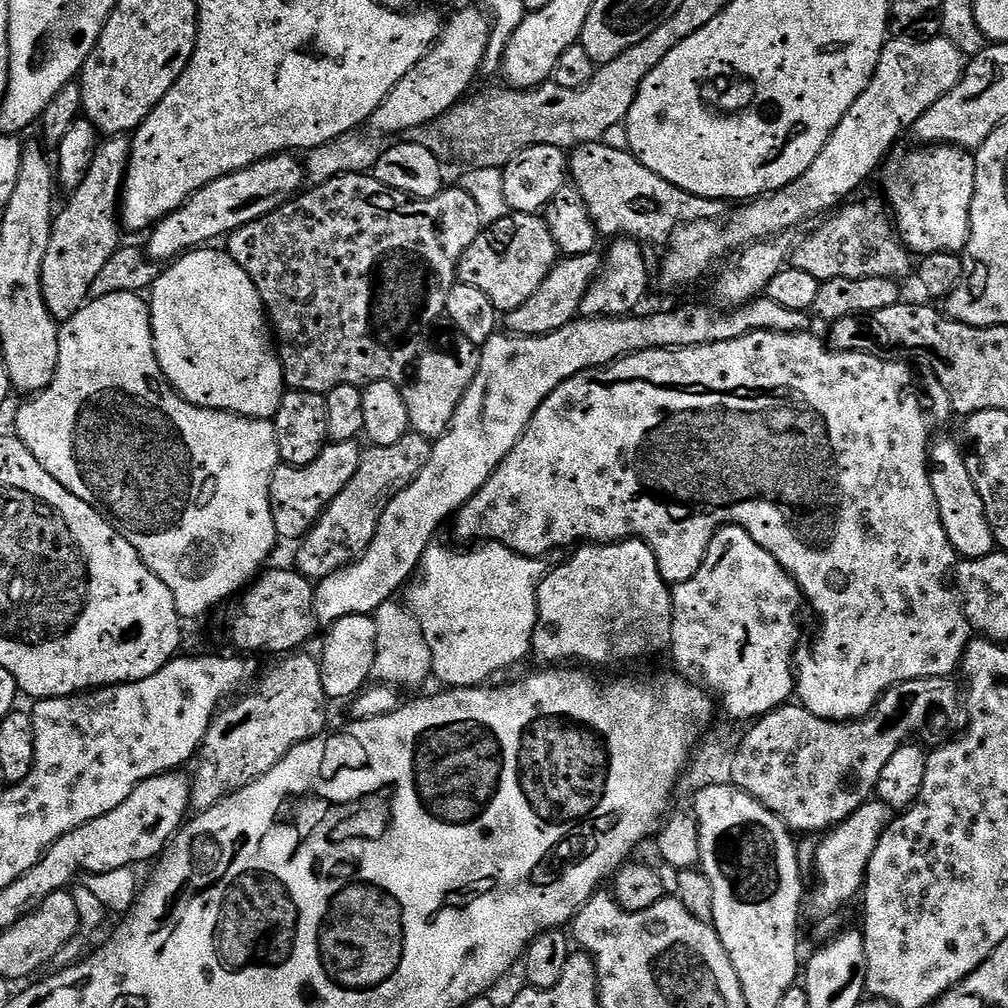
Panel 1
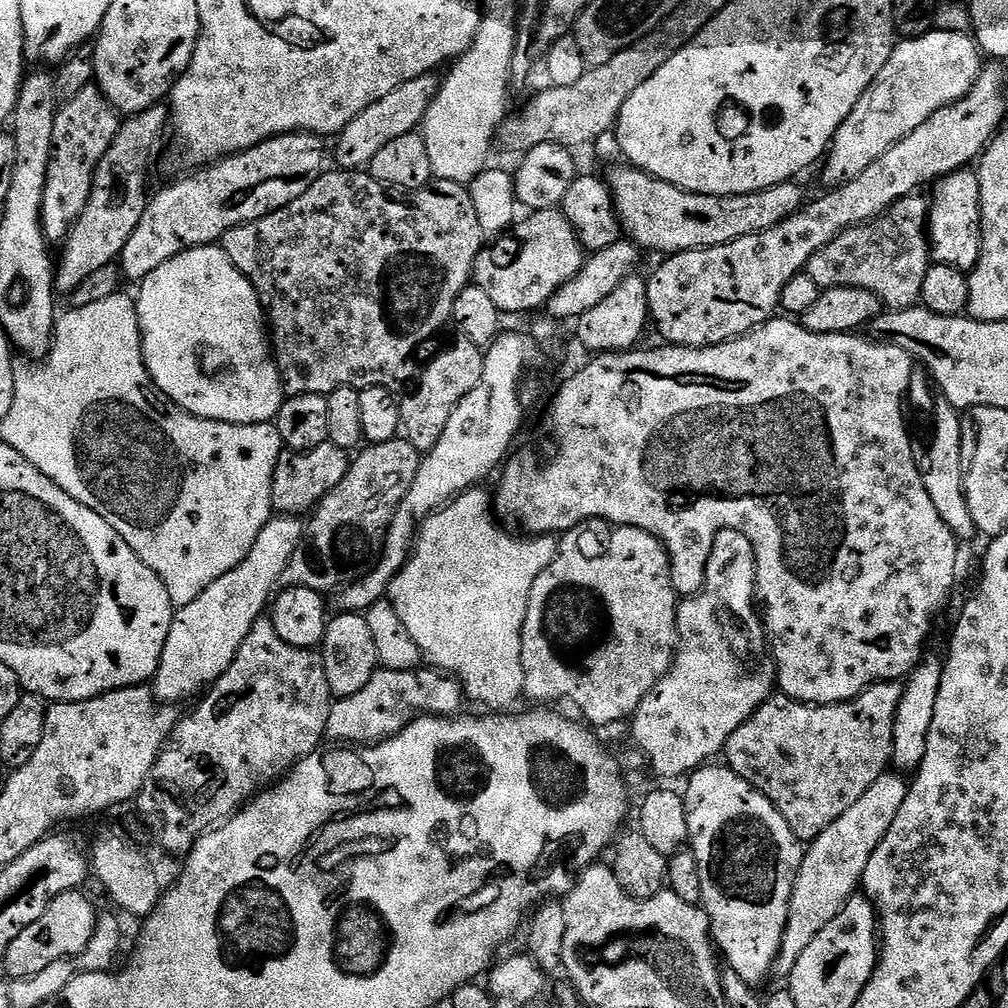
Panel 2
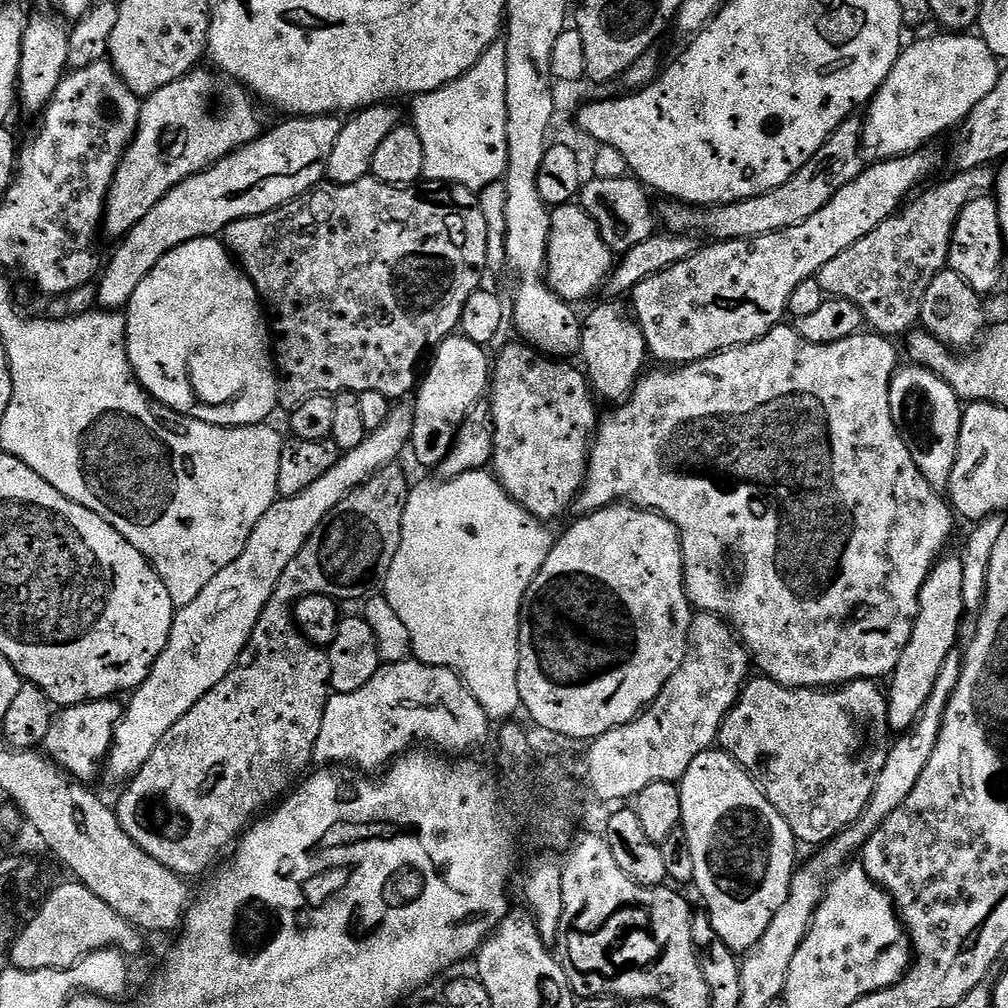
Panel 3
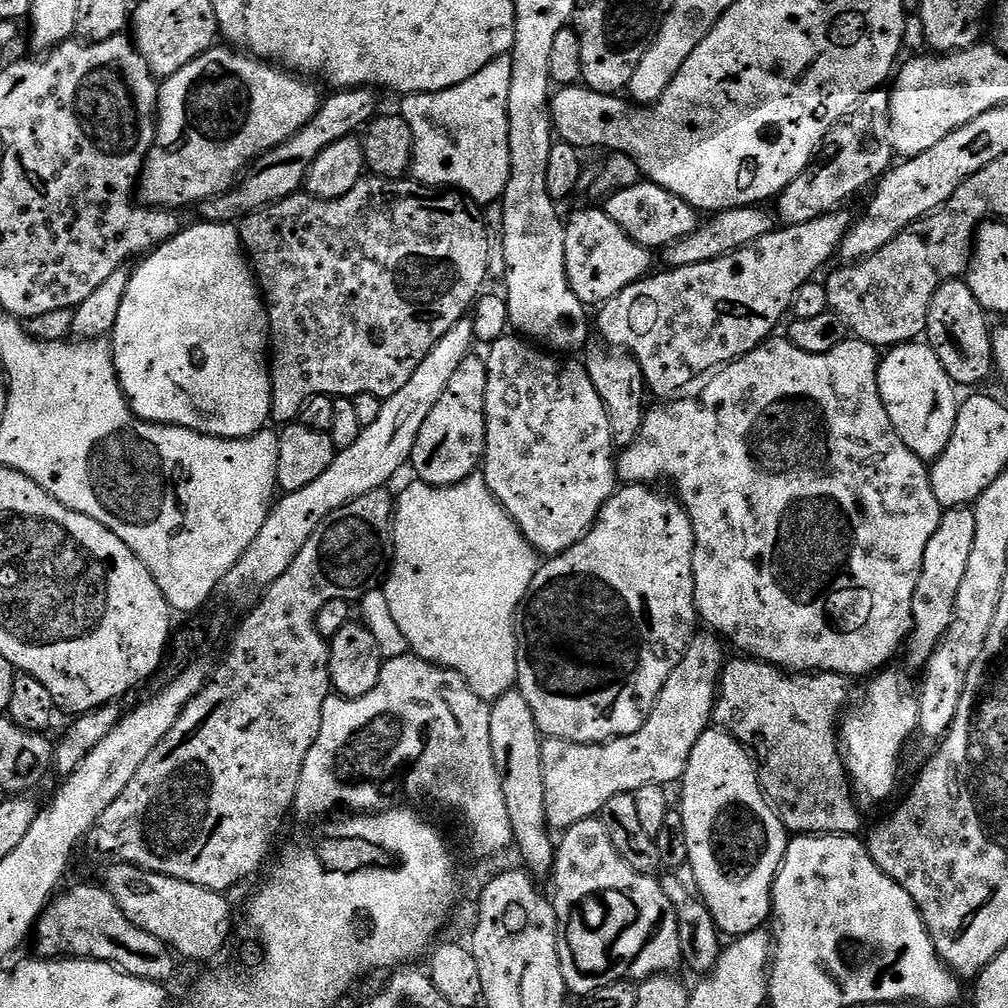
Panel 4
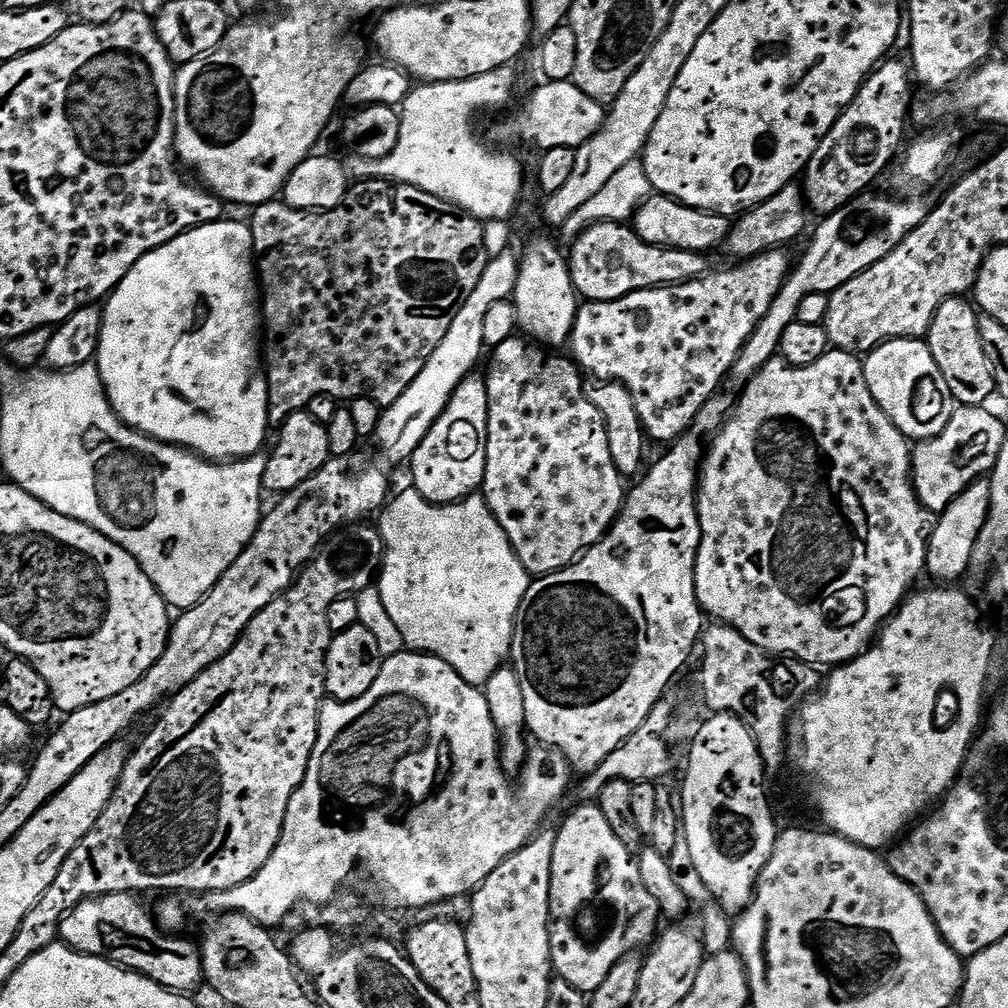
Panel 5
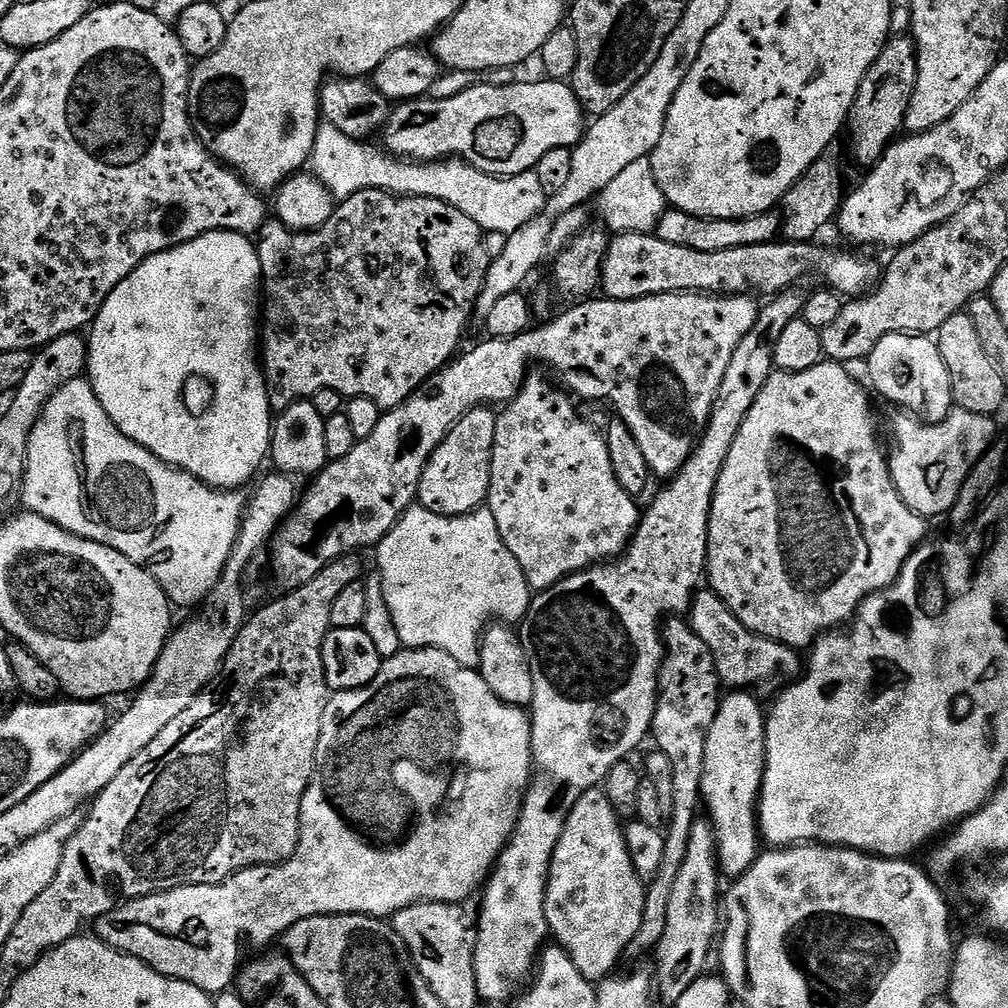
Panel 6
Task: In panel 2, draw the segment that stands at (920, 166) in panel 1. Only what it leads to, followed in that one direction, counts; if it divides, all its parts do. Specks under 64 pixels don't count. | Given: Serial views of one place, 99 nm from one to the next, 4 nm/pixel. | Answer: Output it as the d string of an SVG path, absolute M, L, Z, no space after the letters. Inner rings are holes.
M975 171L952 172L935 181L936 197L930 200L928 242L935 263L959 268L967 274L980 257L980 178Z

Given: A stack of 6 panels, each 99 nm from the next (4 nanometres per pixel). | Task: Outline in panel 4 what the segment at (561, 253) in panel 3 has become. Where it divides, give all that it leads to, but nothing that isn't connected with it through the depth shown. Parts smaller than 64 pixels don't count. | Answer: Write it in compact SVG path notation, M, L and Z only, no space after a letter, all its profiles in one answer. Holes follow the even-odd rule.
M603 207L578 209L572 217L567 217L564 233L568 281L574 294L578 294L578 298L586 306L605 304L653 271L653 253L631 240L618 226L618 222L605 214Z

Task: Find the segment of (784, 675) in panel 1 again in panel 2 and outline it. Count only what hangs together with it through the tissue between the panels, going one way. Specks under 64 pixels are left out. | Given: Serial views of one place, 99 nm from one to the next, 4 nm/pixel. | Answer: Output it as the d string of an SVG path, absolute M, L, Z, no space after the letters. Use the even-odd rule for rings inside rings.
M723 528L718 534L718 538L714 540L712 553L708 559L708 570L704 575L704 586L696 593L695 596L690 596L681 599L676 605L676 629L680 635L679 641L675 647L676 656L672 659L672 668L663 676L652 689L646 694L646 698L642 698L642 702L635 710L631 717L630 725L632 724L632 736L636 739L636 744L640 748L644 748L644 752L648 755L648 760L652 763L652 768L655 775L659 776L685 776L696 771L701 767L711 756L716 756L725 751L728 747L728 739L730 734L734 734L734 730L738 730L738 726L742 726L742 722L746 722L746 718L750 718L756 712L756 709L773 695L774 692L774 668L766 659L766 633L764 631L764 622L759 611L752 612L748 616L748 621L745 622L744 628L748 632L744 632L740 636L740 640L736 637L736 632L731 628L732 616L728 612L720 612L720 608L716 604L756 604L758 597L756 595L756 555L752 549L752 543L738 530L733 528Z

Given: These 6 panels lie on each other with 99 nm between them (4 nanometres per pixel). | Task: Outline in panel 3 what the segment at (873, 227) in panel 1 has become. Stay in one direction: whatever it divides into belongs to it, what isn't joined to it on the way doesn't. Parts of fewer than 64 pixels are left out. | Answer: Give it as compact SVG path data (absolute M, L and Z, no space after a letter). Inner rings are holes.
M991 167L975 168L965 172L957 171L956 176L944 180L941 184L933 186L929 192L924 192L916 201L905 203L896 215L886 218L878 230L866 234L850 250L842 250L838 258L826 262L819 274L819 282L822 290L832 298L849 300L854 306L860 308L864 316L865 325L873 333L896 338L896 335L907 334L920 324L920 311L922 310L922 298L926 298L926 289L938 273L948 268L948 251L952 245L952 231L956 228L956 219L962 214L964 207L976 197L993 191L998 179Z

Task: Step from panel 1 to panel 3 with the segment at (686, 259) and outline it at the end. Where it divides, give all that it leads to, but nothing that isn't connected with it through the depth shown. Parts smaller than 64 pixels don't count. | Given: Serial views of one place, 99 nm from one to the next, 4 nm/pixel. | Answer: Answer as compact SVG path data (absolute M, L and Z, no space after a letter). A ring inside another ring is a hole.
M940 34L929 40L920 40L901 51L896 59L894 70L886 78L884 85L877 90L867 105L866 119L864 120L863 143L868 144L877 153L879 159L890 160L893 156L906 156L921 151L923 144L931 142L935 136L943 134L947 128L955 129L968 119L968 115L996 88L996 83L1002 71L998 66L997 56L992 53L990 46L979 35L973 34Z

